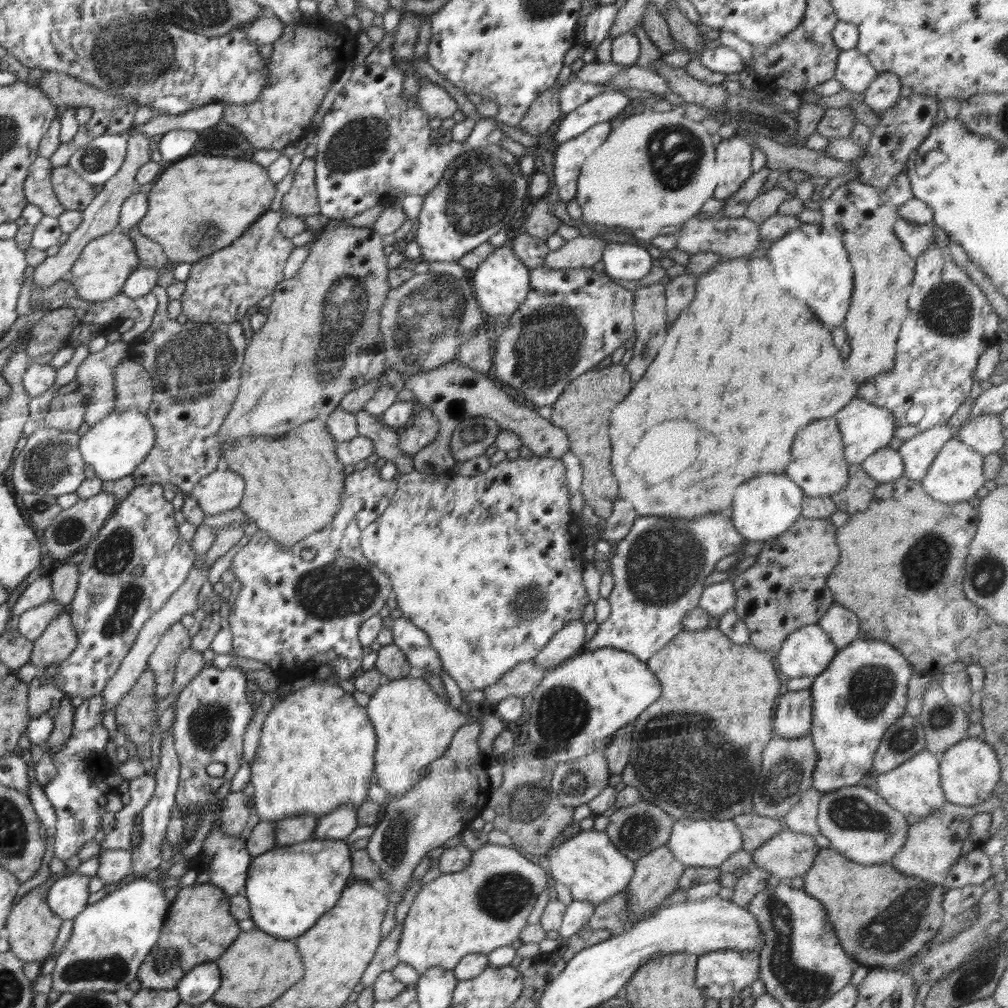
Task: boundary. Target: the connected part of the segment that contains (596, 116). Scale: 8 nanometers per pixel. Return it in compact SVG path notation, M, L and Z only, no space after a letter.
M618 90L606 91L592 97L576 110L569 112L560 121L558 131L554 136L557 146L582 134L595 124L610 121L619 113L622 113L628 105L628 96Z

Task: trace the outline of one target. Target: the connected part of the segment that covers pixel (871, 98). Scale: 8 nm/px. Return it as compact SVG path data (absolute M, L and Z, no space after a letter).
M879 72L871 85L862 93L865 103L876 113L894 108L901 97L900 87L903 84L893 72Z

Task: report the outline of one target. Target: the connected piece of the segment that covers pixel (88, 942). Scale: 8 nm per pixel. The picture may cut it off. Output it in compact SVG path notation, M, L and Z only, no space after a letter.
M140 878L84 908L73 920L72 934L56 958L51 988L60 993L88 990L115 993L136 980L138 966L159 943L172 892L172 884Z

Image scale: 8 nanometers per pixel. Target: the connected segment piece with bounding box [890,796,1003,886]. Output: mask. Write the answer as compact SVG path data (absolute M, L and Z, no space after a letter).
M992 796L983 804L964 806L946 803L936 814L921 819L911 819L908 836L903 847L890 860L894 868L902 874L928 880L936 885L943 886L949 868L958 860L962 842L971 832L970 819L978 812L992 813L1003 805L1002 801Z

